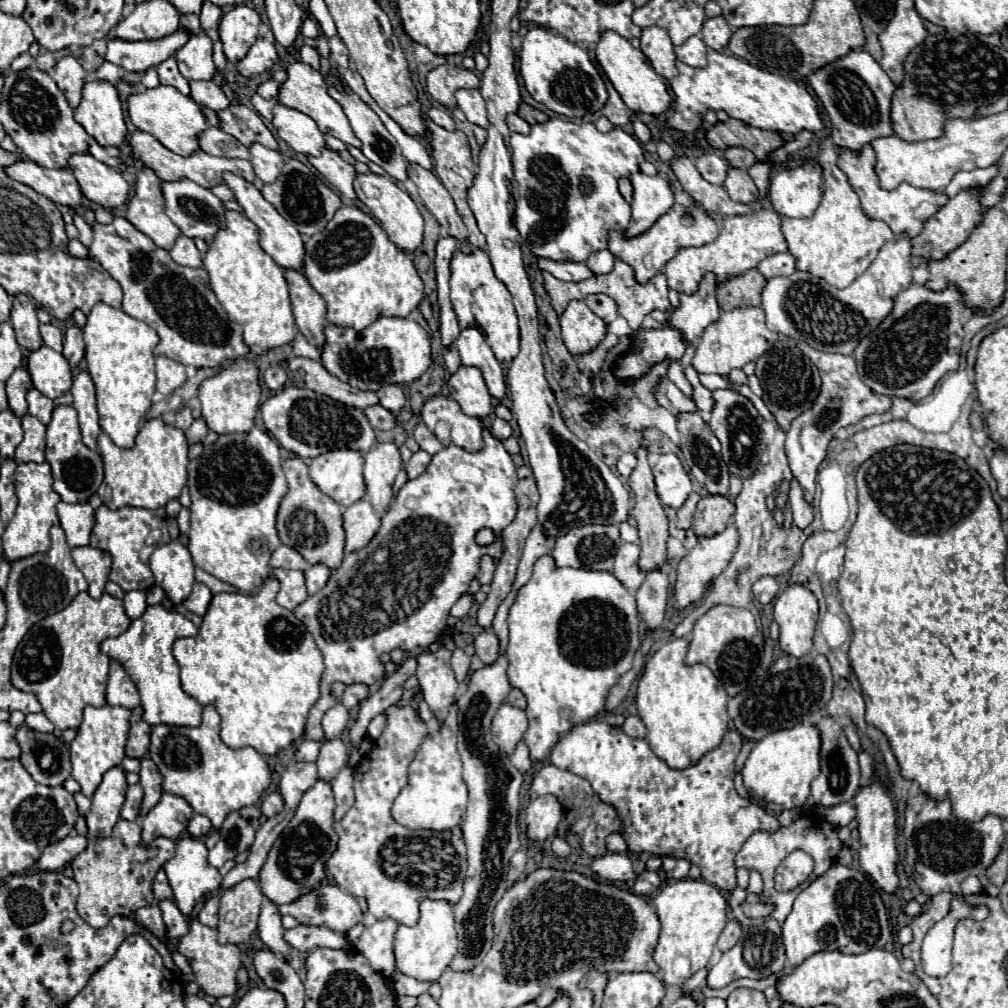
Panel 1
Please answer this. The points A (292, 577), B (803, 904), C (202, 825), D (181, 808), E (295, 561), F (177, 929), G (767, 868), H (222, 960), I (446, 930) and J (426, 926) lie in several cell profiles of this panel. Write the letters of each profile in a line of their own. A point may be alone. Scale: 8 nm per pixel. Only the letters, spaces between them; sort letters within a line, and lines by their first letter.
A
B
C
D
E
F
G
H
I J

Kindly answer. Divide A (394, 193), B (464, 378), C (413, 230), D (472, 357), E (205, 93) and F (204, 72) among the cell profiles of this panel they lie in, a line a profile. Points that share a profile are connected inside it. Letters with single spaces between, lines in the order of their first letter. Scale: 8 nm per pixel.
A C
B
D
E
F

